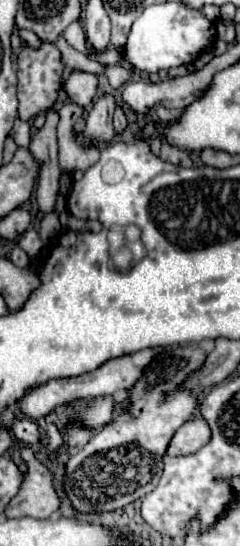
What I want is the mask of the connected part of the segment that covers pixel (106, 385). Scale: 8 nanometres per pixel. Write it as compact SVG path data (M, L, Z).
M143 349L143 351L137 351L137 353L131 353L131 355L123 355L123 357L117 357L117 359L111 359L107 363L103 363L99 369L95 371L89 371L89 373L83 373L79 377L69 377L69 379L53 379L37 389L31 389L21 401L19 401L19 407L25 415L33 417L33 419L39 419L39 417L45 417L45 413L51 413L53 409L57 409L57 405L65 405L73 399L89 399L89 397L105 397L105 395L113 395L113 393L123 393L123 391L129 391L139 379L141 379L141 373L145 371L145 367L149 365L149 361L153 361L153 357L157 357L157 353L161 353L163 349Z

